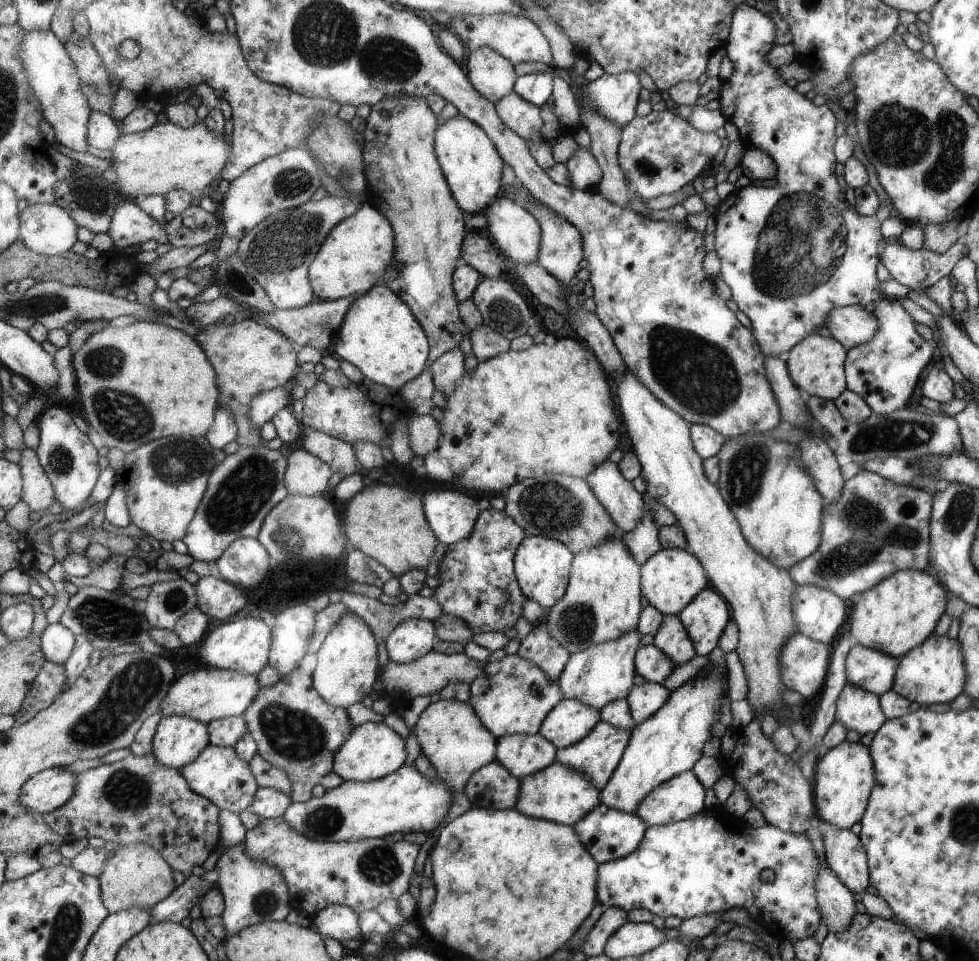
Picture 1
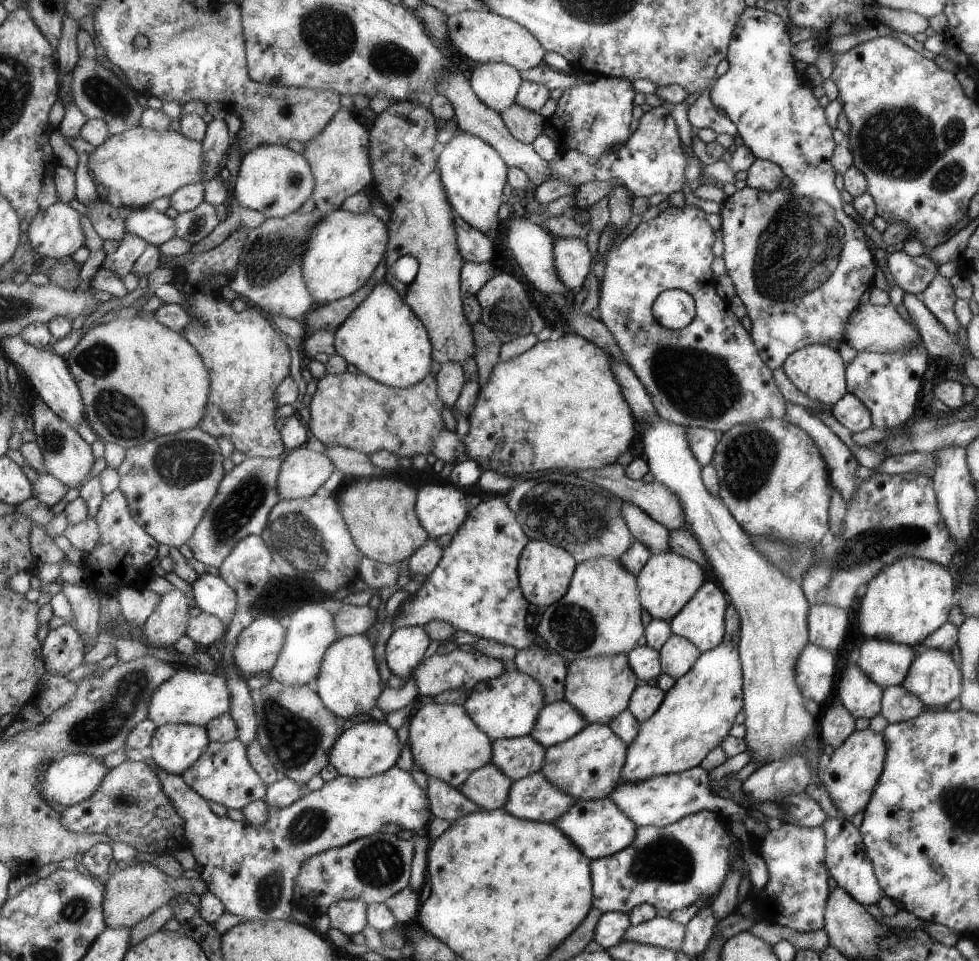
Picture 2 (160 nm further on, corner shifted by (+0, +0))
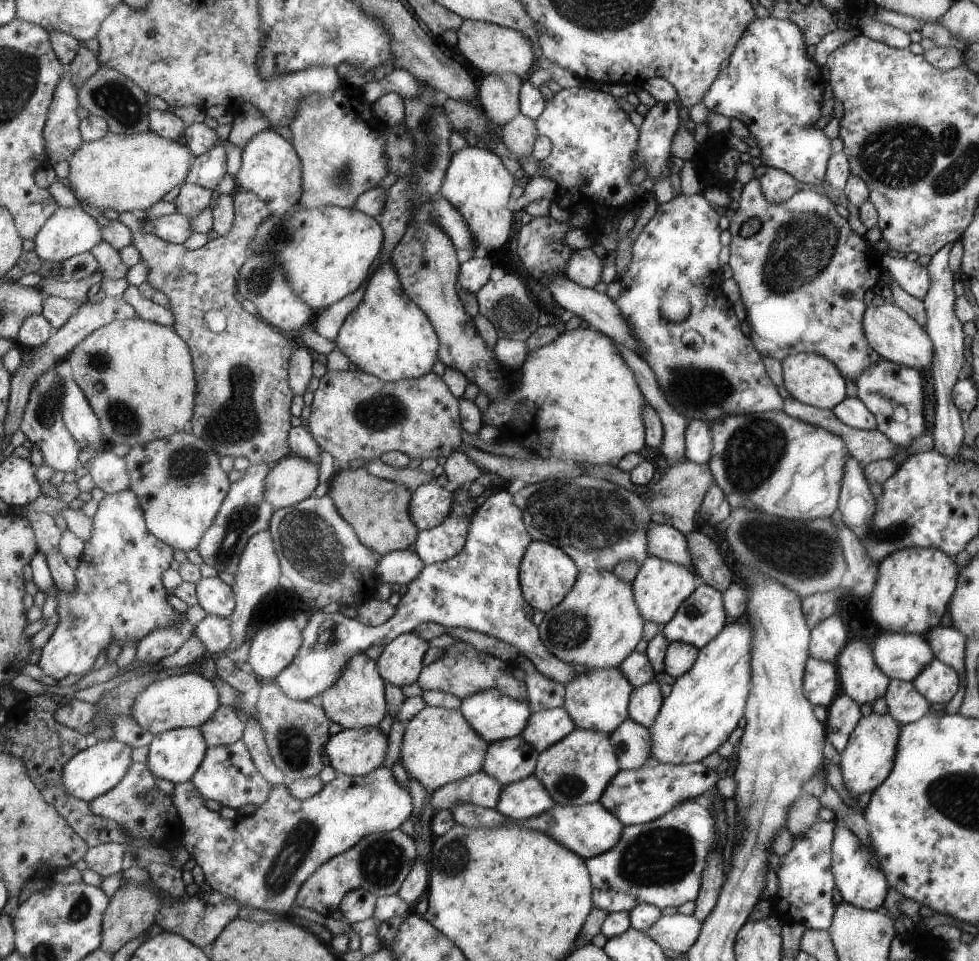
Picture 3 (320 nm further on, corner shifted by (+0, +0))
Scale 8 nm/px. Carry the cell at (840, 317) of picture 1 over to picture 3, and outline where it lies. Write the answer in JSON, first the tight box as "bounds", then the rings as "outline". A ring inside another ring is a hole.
{"bounds":[862,303,934,370],"outline":[[[894,303],[880,306],[869,305],[862,316],[862,328],[868,345],[886,361],[920,370],[930,366],[934,358],[934,346],[930,336],[916,320]]]}

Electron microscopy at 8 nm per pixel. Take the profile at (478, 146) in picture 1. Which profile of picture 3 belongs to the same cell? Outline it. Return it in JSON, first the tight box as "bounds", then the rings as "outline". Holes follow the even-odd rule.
{"bounds":[434,146,513,256],"outline":[[[467,146],[455,152],[445,175],[444,186],[434,196],[434,200],[447,199],[460,210],[474,238],[475,252],[489,256],[493,250],[499,250],[503,242],[507,242],[511,230],[511,212],[507,202],[513,188],[513,178],[501,161],[495,153],[481,146]]]}

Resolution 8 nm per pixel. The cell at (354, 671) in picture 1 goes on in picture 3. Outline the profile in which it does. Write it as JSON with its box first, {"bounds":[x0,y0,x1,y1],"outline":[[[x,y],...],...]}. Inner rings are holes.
{"bounds":[321,653,389,729],"outline":[[[361,653],[350,661],[344,675],[321,695],[322,707],[332,722],[345,729],[379,727],[389,713],[386,688],[386,680],[381,676],[378,662]]]}

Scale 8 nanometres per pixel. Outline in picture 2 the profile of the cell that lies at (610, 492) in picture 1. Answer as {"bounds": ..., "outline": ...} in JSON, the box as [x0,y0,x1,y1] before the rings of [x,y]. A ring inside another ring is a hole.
{"bounds":[621,502,669,554],"outline":[[[622,502],[621,512],[635,542],[640,542],[646,546],[651,554],[669,550],[668,528],[654,521],[648,513],[644,513],[631,503]]]}

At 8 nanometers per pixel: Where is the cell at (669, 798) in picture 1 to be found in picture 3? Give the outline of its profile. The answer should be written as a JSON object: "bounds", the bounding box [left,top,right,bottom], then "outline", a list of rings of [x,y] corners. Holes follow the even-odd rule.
{"bounds":[598,761,717,825],"outline":[[[701,761],[682,765],[669,763],[646,763],[636,769],[619,770],[604,788],[598,800],[622,825],[643,824],[664,815],[684,800],[694,800],[697,795],[708,791],[717,782],[715,769],[707,770]]]}

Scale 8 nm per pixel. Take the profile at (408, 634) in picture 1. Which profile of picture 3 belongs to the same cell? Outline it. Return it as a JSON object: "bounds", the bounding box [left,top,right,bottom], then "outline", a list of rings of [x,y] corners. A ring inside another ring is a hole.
{"bounds":[377,631,429,687],"outline":[[[411,631],[398,636],[384,646],[377,662],[381,676],[395,687],[409,687],[418,682],[425,668],[429,644]]]}

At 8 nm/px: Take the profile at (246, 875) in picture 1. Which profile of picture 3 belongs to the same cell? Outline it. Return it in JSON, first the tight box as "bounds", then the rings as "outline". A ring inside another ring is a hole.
{"bounds":[171,765,414,915],"outline":[[[383,765],[365,776],[340,773],[319,794],[305,800],[298,799],[287,783],[276,785],[267,802],[253,814],[234,819],[225,819],[219,812],[211,810],[193,781],[176,784],[171,796],[183,824],[180,836],[183,846],[203,868],[210,888],[238,900],[245,907],[284,915],[291,914],[291,906],[296,905],[301,887],[319,867],[334,856],[351,850],[368,834],[399,828],[414,811],[412,792],[405,790],[397,782],[393,770]]]}

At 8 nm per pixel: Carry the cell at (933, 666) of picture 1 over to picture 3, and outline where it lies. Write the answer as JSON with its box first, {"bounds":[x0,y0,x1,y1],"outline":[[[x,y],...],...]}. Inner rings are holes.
{"bounds":[912,658,960,704],"outline":[[[933,658],[920,674],[912,680],[915,690],[921,696],[924,696],[929,704],[934,702],[946,704],[957,692],[959,684],[960,680],[955,670],[936,658]]]}

